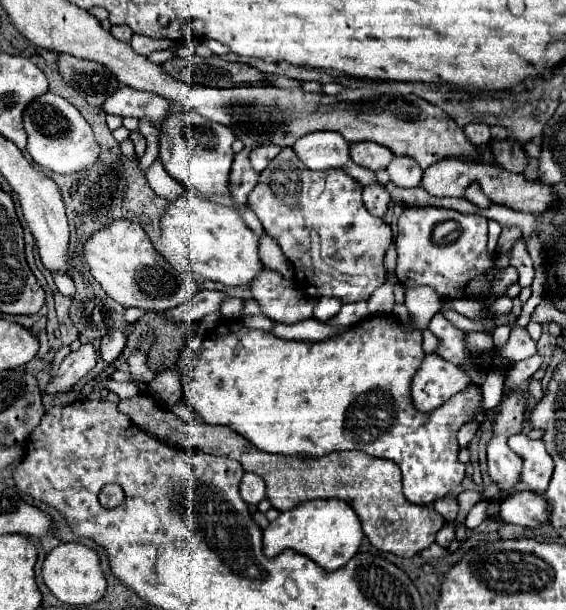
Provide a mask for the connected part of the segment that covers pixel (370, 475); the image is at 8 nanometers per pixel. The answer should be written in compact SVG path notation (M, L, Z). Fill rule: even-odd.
M139 394L129 400L119 402L119 412L127 414L135 426L149 432L149 436L181 450L199 450L213 456L227 456L237 460L245 472L253 472L265 480L267 498L279 510L291 510L297 504L315 498L339 498L349 502L361 520L367 540L383 550L393 552L403 558L411 558L435 542L435 534L443 528L445 520L431 506L417 506L405 500L401 492L401 470L395 462L369 456L359 450L333 452L323 458L311 456L281 456L257 450L241 434L227 426L209 426L201 420L187 424L173 412L157 406L153 396ZM357 456L357 458L353 458Z

